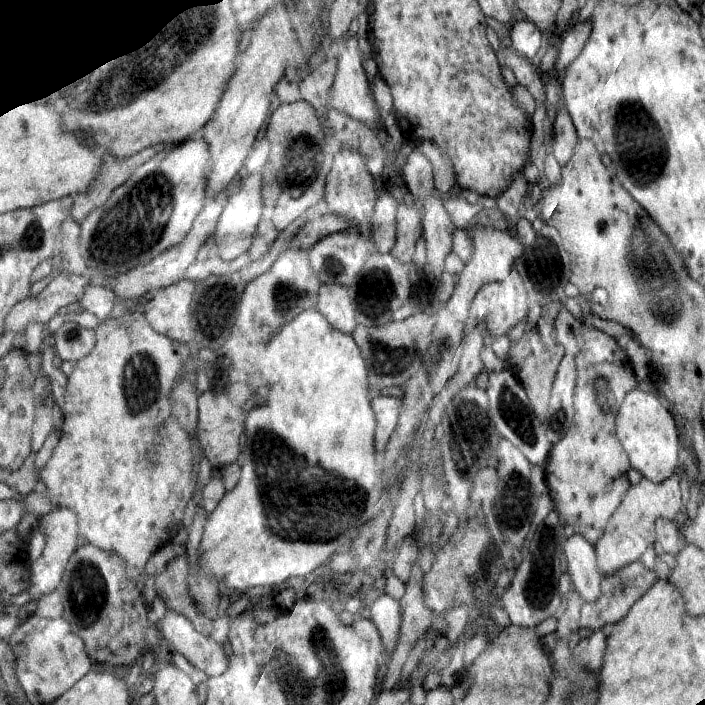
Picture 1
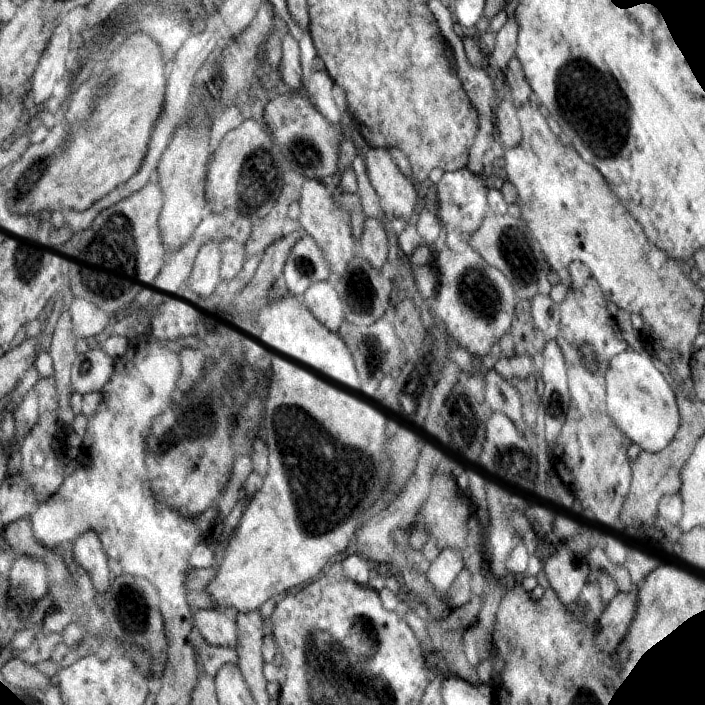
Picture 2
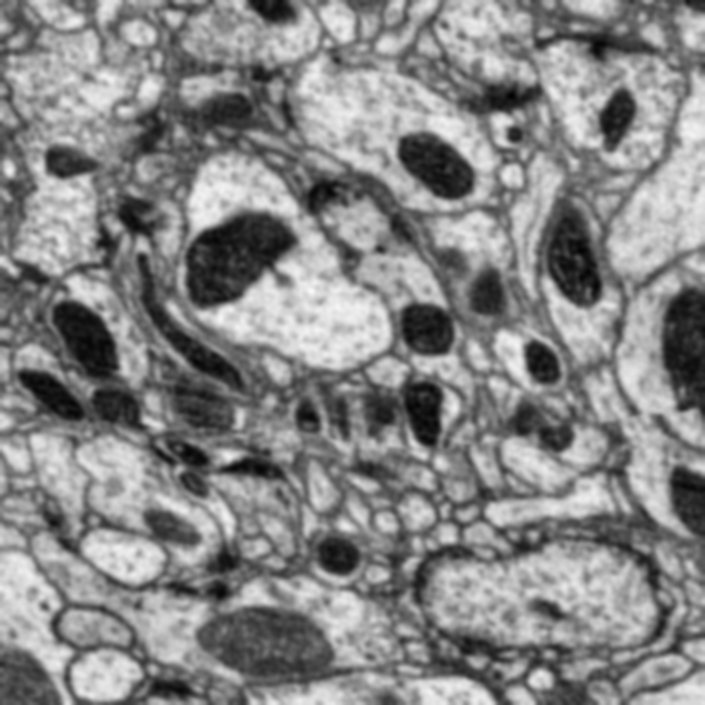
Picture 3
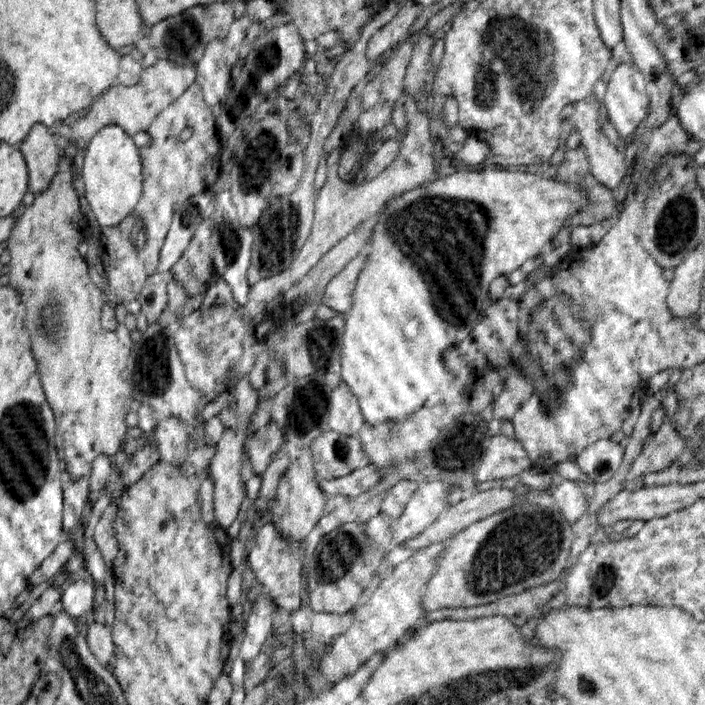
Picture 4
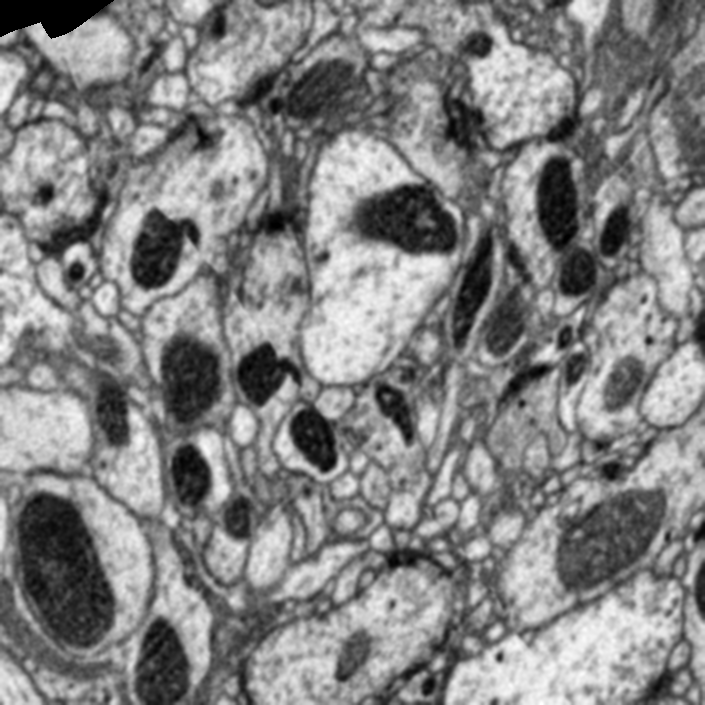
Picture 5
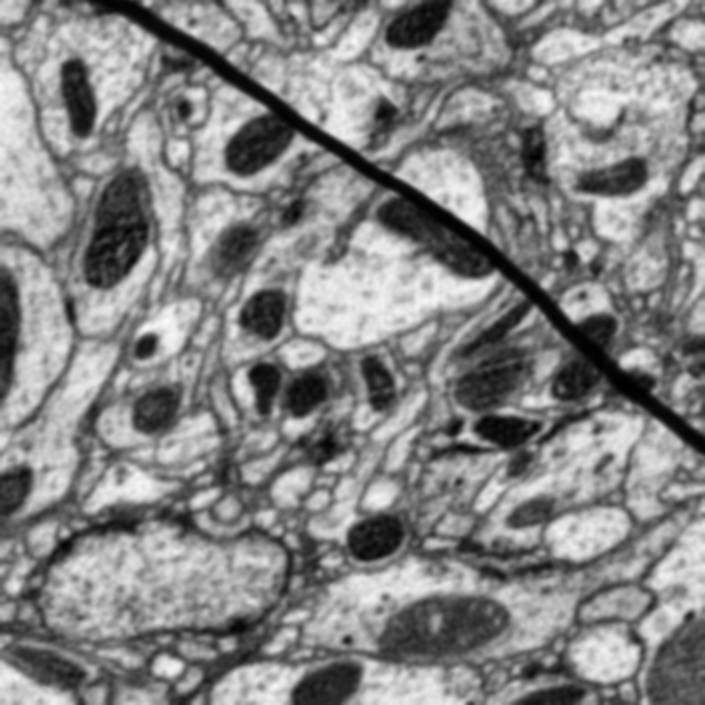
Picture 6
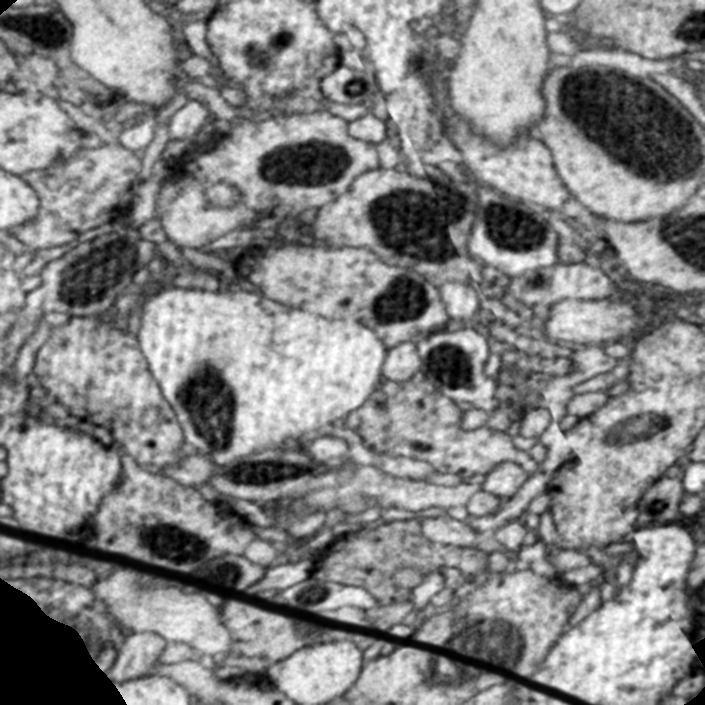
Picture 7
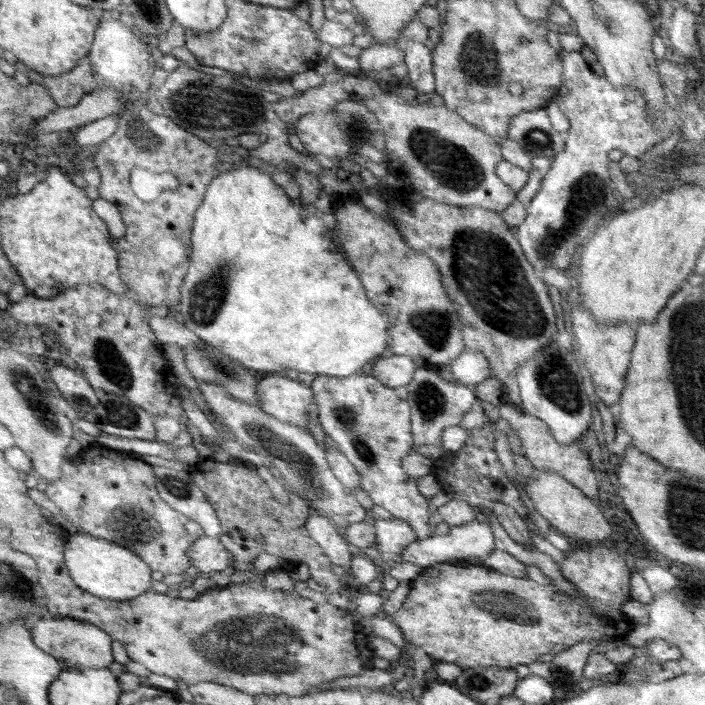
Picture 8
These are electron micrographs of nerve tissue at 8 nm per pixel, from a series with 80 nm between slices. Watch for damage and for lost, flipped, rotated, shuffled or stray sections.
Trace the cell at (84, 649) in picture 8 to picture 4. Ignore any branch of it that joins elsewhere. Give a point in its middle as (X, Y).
(41, 154)

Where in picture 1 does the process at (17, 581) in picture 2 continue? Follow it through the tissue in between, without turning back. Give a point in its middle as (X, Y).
(3, 515)

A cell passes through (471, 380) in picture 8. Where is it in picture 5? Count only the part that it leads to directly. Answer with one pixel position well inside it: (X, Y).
(243, 426)

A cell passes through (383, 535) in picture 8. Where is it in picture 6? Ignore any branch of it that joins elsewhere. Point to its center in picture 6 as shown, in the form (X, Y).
(286, 493)

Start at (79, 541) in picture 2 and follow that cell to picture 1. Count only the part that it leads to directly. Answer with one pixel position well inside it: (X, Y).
(60, 525)

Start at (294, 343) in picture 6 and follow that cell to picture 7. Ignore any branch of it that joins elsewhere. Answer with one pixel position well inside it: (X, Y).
(404, 360)

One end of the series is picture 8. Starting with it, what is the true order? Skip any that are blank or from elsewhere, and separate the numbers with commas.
8, 7, 5, 3, 6, 1, 4, 2

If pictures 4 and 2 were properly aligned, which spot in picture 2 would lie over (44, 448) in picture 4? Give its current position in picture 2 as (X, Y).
(574, 122)

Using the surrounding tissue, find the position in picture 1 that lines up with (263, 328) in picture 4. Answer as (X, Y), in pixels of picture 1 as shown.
(440, 354)

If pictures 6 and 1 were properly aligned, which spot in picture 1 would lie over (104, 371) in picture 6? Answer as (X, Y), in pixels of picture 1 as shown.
(246, 138)

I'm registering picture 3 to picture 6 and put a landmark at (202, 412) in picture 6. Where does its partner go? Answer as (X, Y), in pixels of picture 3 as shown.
(488, 428)

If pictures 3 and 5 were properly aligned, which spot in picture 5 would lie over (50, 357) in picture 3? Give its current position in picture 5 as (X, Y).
(598, 193)

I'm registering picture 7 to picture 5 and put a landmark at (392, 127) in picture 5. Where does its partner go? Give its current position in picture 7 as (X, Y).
(123, 351)

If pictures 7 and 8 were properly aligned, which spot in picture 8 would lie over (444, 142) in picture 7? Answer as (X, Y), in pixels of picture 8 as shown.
(559, 266)

